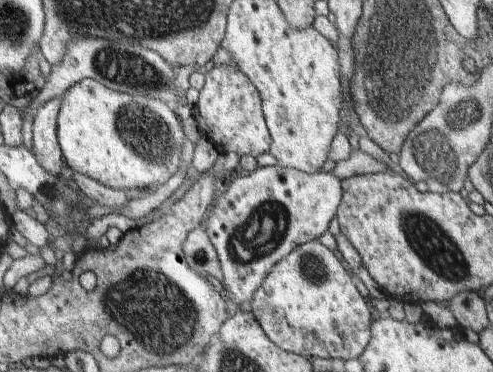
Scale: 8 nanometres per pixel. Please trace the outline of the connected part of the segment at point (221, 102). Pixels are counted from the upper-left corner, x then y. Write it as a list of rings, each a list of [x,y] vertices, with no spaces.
[[[221,65],[206,73],[205,88],[199,92],[194,112],[199,131],[215,142],[220,153],[235,152],[239,157],[249,154],[257,158],[270,152],[272,134],[264,115],[261,93],[240,69]]]

